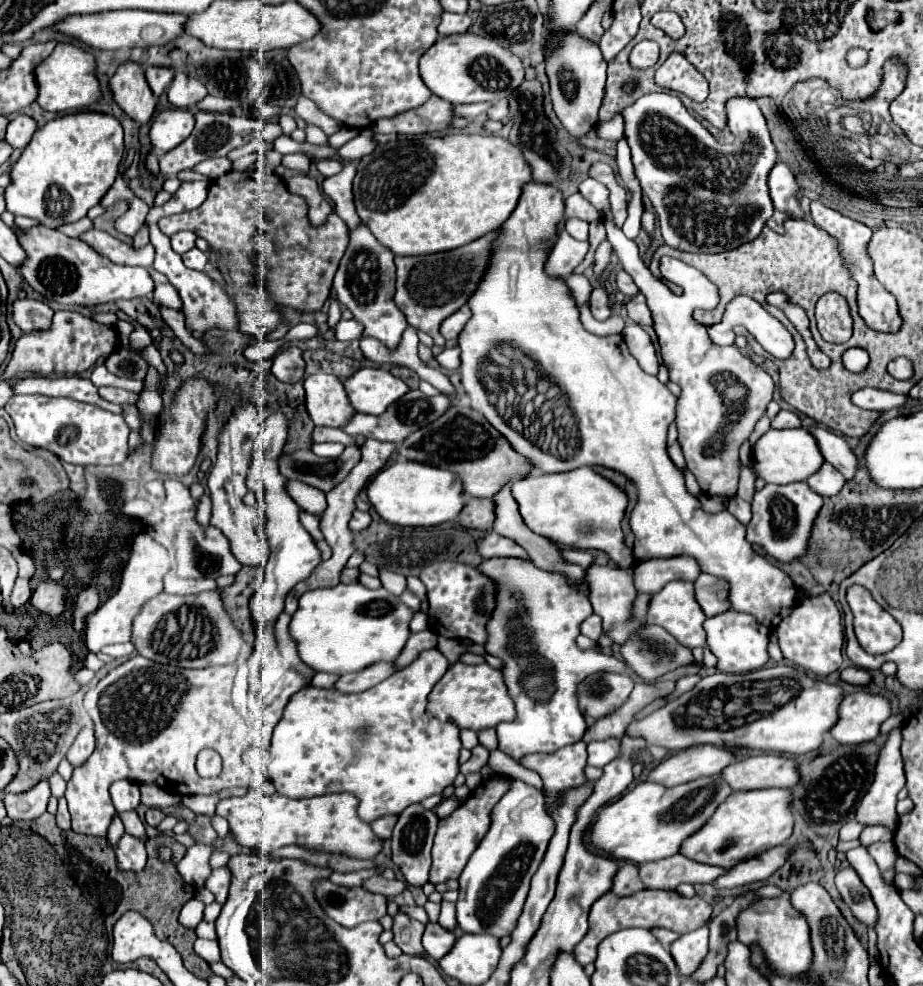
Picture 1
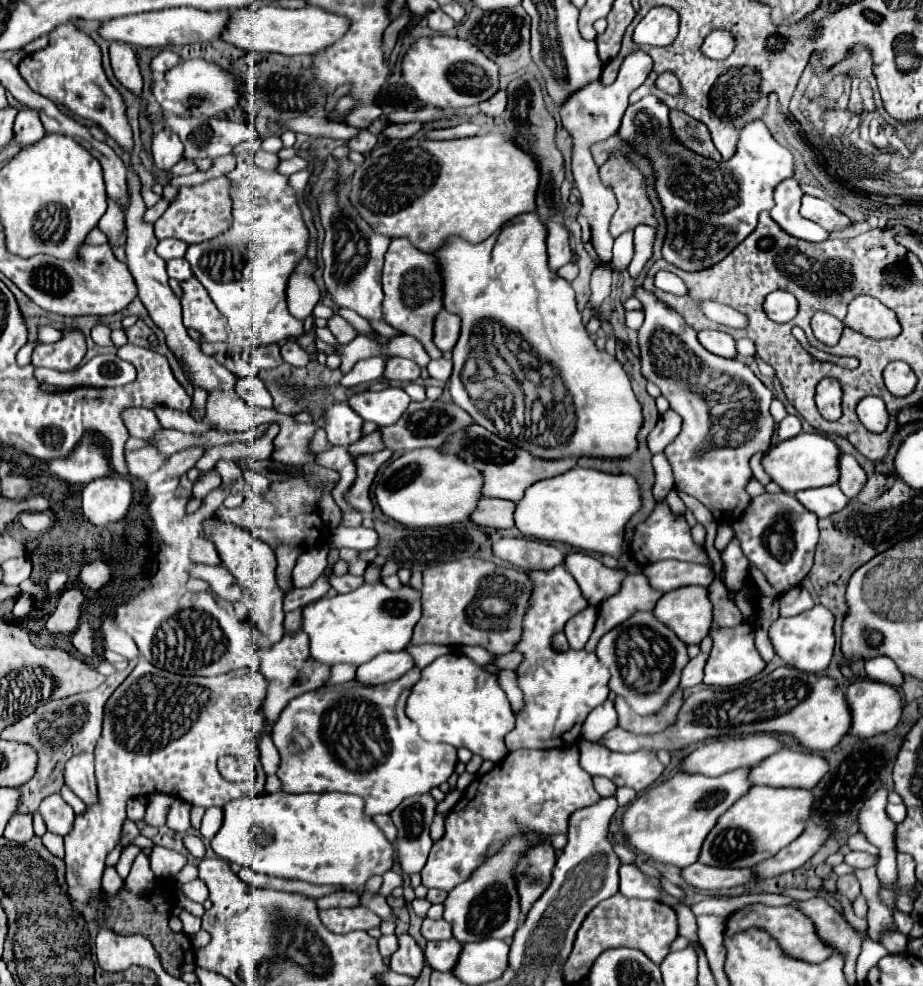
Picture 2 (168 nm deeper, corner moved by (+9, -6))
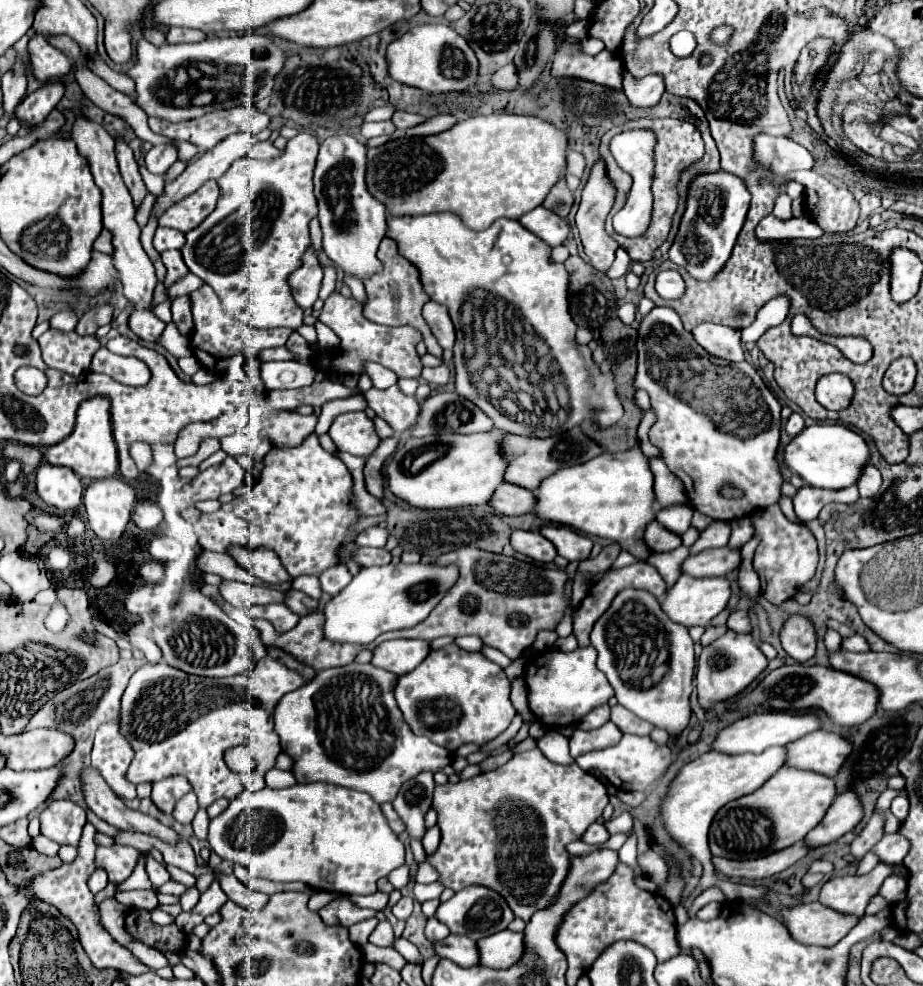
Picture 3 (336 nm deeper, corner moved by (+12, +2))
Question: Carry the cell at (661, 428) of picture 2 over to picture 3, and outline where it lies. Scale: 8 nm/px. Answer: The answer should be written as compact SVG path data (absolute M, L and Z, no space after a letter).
M650 458L650 468L654 472L654 494L660 508L688 502L682 482L678 482L678 476L668 470L662 458Z

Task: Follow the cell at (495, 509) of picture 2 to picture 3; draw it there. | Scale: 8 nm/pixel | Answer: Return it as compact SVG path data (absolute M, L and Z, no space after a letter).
M504 482L494 492L490 506L506 516L520 516L528 514L536 506L536 494L532 490L526 490L522 486L514 486L510 482Z

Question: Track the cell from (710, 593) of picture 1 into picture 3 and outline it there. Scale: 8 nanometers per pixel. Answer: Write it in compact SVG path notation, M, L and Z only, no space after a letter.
M734 610L734 614L730 614L730 618L728 618L728 628L730 628L730 630L734 630L734 632L752 634L752 624L750 624L748 612Z

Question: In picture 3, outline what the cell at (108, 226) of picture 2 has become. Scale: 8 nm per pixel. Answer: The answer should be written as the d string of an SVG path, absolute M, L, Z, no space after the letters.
M76 114L74 126L72 126L72 140L76 142L78 152L88 160L94 182L102 190L102 222L104 222L104 228L114 234L114 240L112 240L112 244L114 244L114 266L120 274L122 294L134 306L132 314L128 318L128 326L140 340L158 344L158 338L166 328L166 324L160 318L156 318L156 314L152 312L152 294L154 294L154 288L158 284L158 278L154 274L152 260L148 258L148 254L144 252L144 248L140 244L140 228L134 222L136 206L132 202L132 196L130 196L122 176L120 176L116 154L114 154L116 140L100 124L96 124L94 120L80 116L80 114Z

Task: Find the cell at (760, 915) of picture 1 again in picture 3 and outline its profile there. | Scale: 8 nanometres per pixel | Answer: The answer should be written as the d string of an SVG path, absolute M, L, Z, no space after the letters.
M820 902L784 908L782 916L794 940L826 948L838 944L860 920L854 914L842 914L830 910Z

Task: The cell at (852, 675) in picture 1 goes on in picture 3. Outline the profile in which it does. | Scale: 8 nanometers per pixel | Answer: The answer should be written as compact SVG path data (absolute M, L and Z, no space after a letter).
M832 628L826 630L824 644L826 644L826 650L828 650L828 652L836 652L836 650L840 650L840 640L842 640L842 636L840 636L836 630L832 630Z

